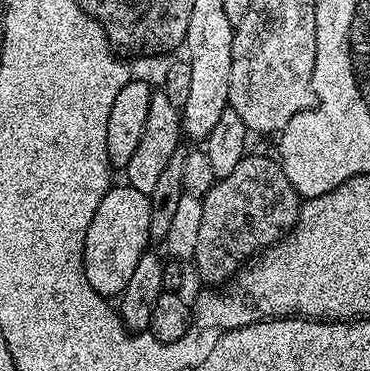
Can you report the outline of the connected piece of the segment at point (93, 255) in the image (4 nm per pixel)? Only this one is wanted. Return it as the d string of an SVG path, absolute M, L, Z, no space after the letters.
M128 184L120 185L110 185L103 200L99 200L99 208L95 208L95 216L91 216L87 240L83 244L83 268L87 284L91 284L95 292L106 296L123 294L140 258L151 246L149 195L131 188Z

